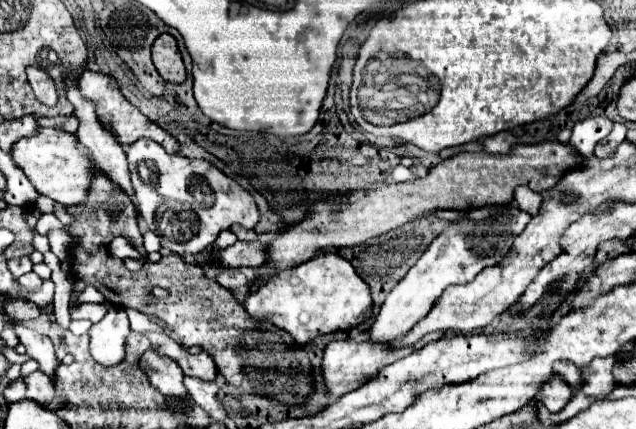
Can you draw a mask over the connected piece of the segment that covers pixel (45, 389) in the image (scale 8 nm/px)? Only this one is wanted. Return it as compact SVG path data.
M40 370L28 374L24 378L28 390L26 390L26 398L34 398L36 402L42 402L42 406L58 412L66 406L66 400L62 400L56 392L56 386L54 386L54 380L46 374L42 374Z

